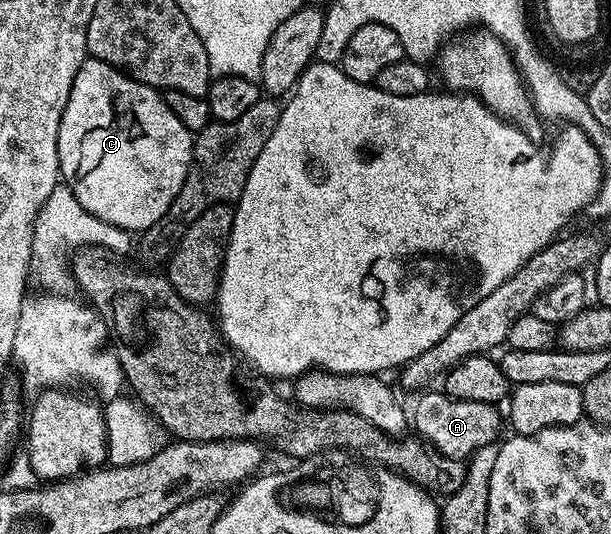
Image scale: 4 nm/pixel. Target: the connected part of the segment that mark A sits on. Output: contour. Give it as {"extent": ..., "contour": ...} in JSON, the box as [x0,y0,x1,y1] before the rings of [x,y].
{"extent":[413,390,500,461],"contour":[[[427,390],[413,408],[413,428],[432,448],[454,460],[466,461],[481,446],[487,446],[500,439],[499,411],[493,404],[455,400],[442,390]]]}

